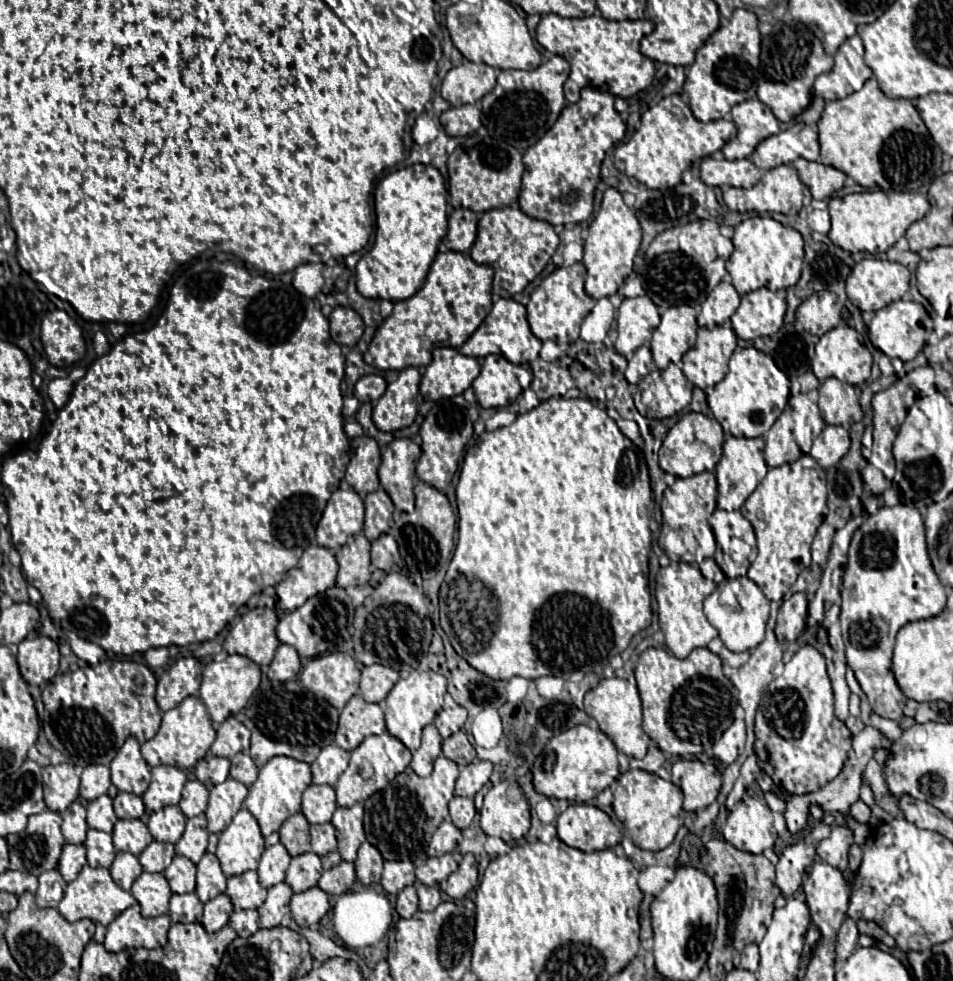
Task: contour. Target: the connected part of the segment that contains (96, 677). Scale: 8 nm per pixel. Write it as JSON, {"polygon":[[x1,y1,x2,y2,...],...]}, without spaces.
{"polygon":[[106,659,96,667,56,675,46,685,42,693,46,707,42,729,50,745,58,749,68,763,78,767,100,763,108,767,130,735,146,743,160,729,162,711,154,695,156,677,146,665]]}

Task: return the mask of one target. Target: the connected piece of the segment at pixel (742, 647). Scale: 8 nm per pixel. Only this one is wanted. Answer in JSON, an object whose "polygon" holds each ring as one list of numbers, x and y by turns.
{"polygon":[[742,577,740,585,742,585,742,589,738,593,740,609,730,607,730,605,722,605,718,591,712,593,704,601,704,613,706,613,708,621,718,629,718,633,720,633,718,637,724,641,724,645,734,653,754,649,764,639,764,629,766,629,766,621,768,621,768,613,770,613,768,599,764,597,764,593,758,589,758,585,754,581,750,581,748,577]]}

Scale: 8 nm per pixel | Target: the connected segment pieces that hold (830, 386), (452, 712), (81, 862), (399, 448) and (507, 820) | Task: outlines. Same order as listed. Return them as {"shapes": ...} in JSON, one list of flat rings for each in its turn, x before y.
{"shapes":[[[830,377,822,383,822,387,818,387,818,391,822,391,818,399,818,407,826,423,852,425,862,421,864,413,860,409,858,395,852,385]],[[456,705,451,709,441,710,430,725,434,725,438,729,438,733,442,735,442,743,444,743,450,735,454,735,458,731,464,731,463,726,467,718,466,709]],[[66,845,62,849,60,861,58,861,58,871,62,877,70,883,78,877,80,869,86,865,86,849,84,845]],[[408,437,394,439,382,453,382,465,378,469,380,485,398,511,414,511,414,467,420,453,420,445]],[[510,779,500,781,484,795,484,805,480,809,480,825,482,825,486,835,500,837,506,843,516,841,528,833,528,829,530,829,530,805,528,805,524,791,520,789,520,785,516,781,510,781]]]}

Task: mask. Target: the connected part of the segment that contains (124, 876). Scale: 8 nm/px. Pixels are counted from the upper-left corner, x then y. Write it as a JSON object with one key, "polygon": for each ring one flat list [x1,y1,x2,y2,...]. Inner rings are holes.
{"polygon":[[118,853,112,867,110,867,110,873,112,873,112,879,116,885,120,885,122,889,130,891,132,883,136,881,136,877,142,873,142,865,138,861,136,855,130,855,130,853]]}

